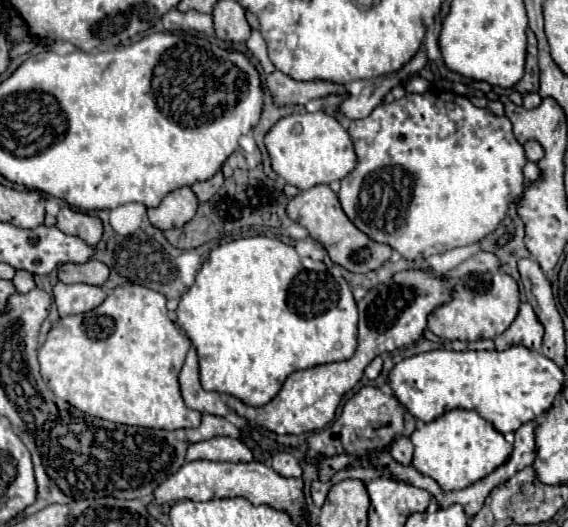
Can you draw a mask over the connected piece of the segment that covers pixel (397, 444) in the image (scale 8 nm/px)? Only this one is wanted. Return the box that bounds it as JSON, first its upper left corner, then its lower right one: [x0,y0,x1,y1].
[390,437,414,465]

